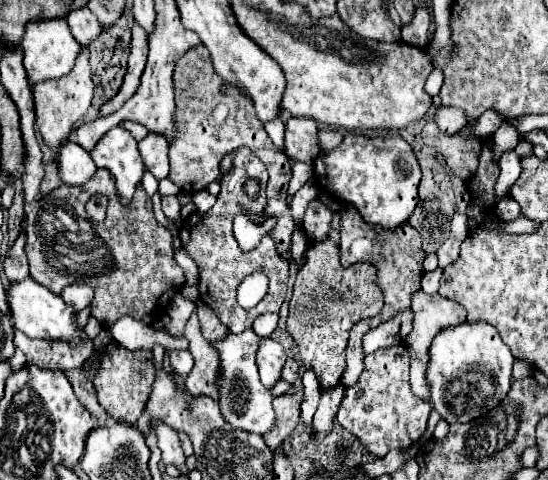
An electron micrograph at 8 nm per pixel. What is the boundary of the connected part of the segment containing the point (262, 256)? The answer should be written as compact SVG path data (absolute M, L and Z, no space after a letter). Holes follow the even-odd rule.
M236 149L232 151L232 167L222 179L222 189L218 193L216 205L206 211L206 213L194 213L188 217L188 223L180 229L180 239L184 249L190 253L190 257L196 261L200 269L200 279L198 279L198 291L200 299L212 307L212 311L218 315L218 319L228 327L230 333L242 333L246 329L252 329L252 321L262 315L262 313L276 313L286 297L286 283L288 283L288 273L290 265L276 253L274 241L270 235L264 235L260 239L260 247L252 251L242 251L234 239L232 233L232 219L234 215L243 214L247 216L261 216L267 205L266 182L268 181L268 171L264 163L250 151L250 149ZM248 179L258 179L260 181L260 191L256 201L250 201L244 191L244 183ZM252 271L262 271L270 279L270 291L268 295L250 311L242 311L242 307L236 301L236 289L242 283L246 275Z

